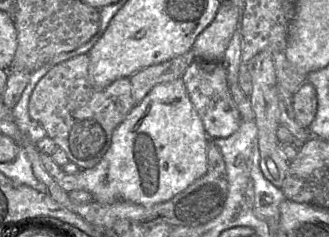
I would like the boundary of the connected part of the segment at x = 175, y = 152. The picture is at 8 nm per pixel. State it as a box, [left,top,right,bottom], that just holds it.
[57,77,208,206]

